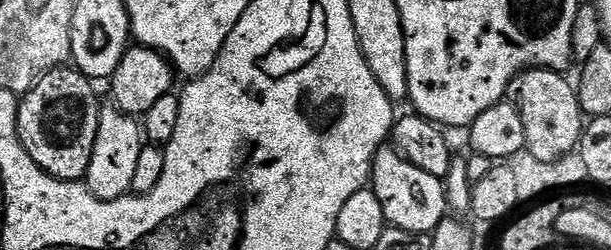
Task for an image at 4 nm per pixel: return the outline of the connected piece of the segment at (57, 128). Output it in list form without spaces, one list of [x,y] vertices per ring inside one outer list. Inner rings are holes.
[[[64,66],[49,70],[27,92],[22,93],[17,114],[17,130],[21,146],[53,178],[58,180],[82,181],[89,170],[89,158],[93,158],[93,142],[97,142],[97,126],[99,125],[99,109],[101,101],[95,93],[96,85],[74,66]]]

